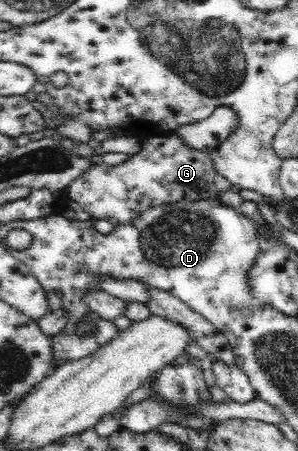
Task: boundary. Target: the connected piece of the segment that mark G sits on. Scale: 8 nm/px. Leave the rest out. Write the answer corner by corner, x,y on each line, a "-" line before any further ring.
173,132
157,137
149,136
144,141
142,152
128,157
117,166
107,166
103,162
89,166
64,189
64,194
90,214
91,220
107,220
114,227
129,224
131,220
139,218
141,212
147,212
157,206
175,204
181,200
219,200
221,194
232,190
232,185
223,176
215,173
210,163
210,155
207,152
197,152
185,147

